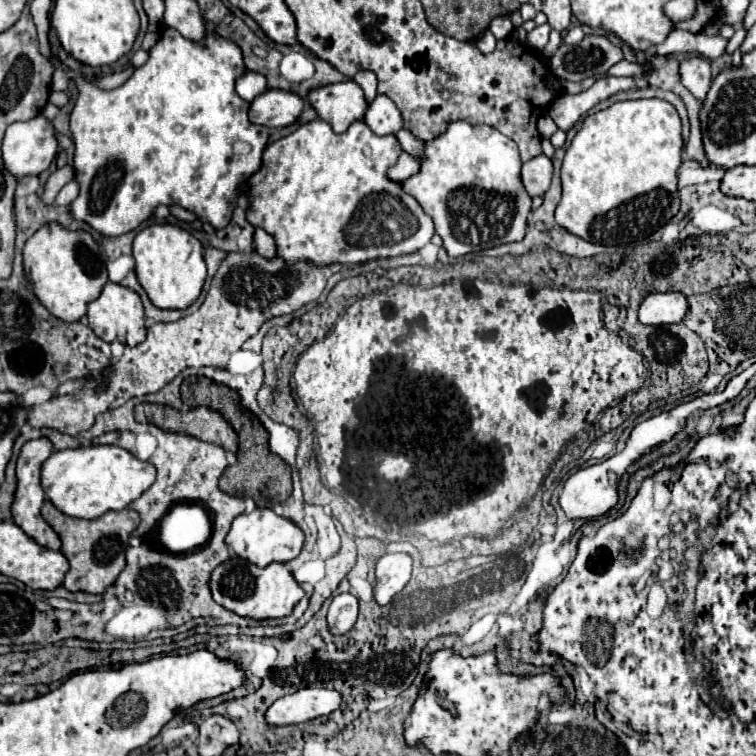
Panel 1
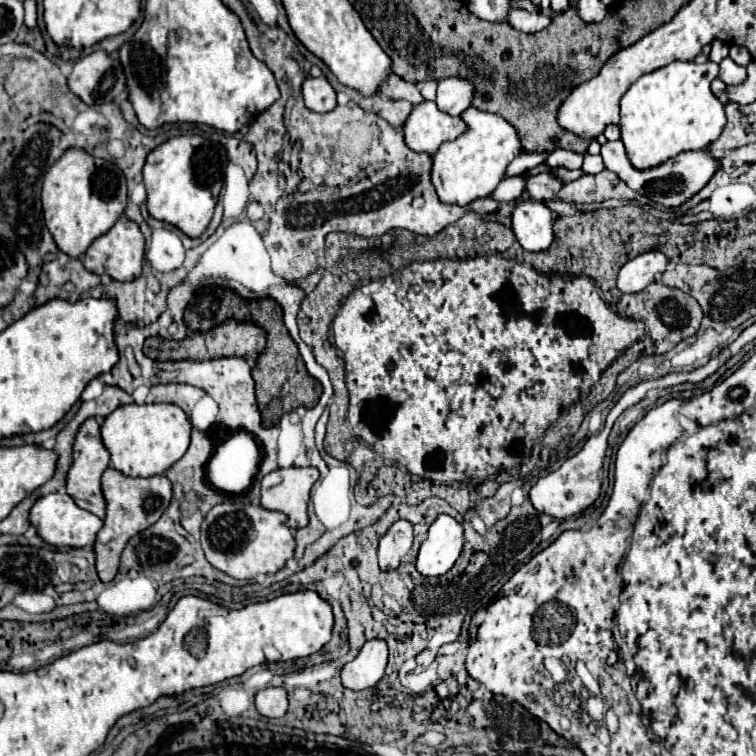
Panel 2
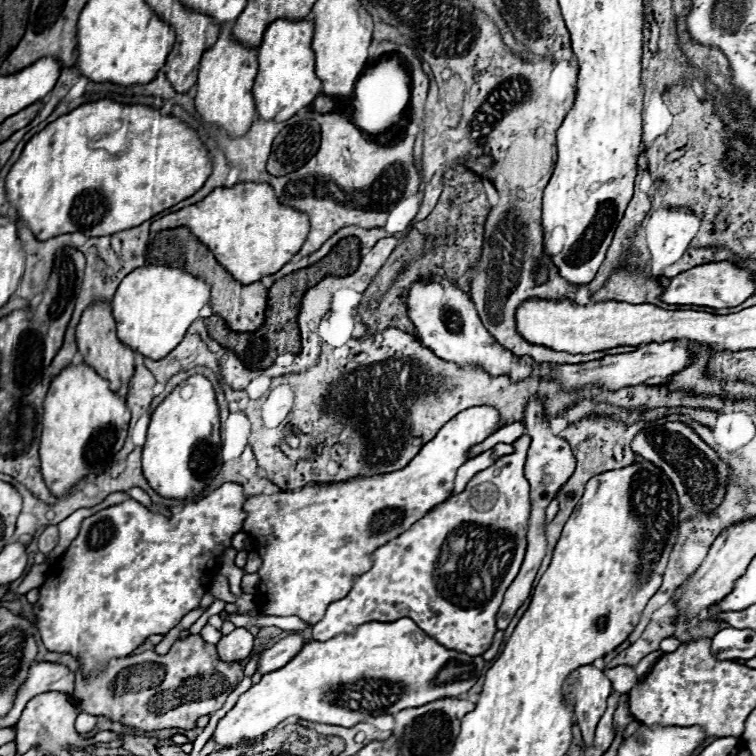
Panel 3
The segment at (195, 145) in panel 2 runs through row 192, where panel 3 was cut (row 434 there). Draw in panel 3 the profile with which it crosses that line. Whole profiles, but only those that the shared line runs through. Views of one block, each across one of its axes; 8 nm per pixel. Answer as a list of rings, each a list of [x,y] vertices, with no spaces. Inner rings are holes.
[[[192,376],[174,388],[154,410],[142,450],[142,472],[150,488],[162,498],[190,502],[204,496],[212,478],[220,472],[220,422],[212,384],[204,376]]]

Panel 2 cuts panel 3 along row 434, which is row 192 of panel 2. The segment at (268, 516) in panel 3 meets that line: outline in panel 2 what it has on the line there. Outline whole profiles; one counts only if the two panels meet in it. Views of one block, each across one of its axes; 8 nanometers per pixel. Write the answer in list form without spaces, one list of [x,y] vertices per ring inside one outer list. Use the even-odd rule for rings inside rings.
[[[472,106],[464,110],[460,118],[464,118],[468,130],[464,130],[460,138],[440,144],[440,150],[436,150],[436,154],[430,156],[432,158],[430,178],[440,202],[466,206],[478,198],[486,198],[500,184],[500,180],[504,180],[506,166],[522,150],[516,130],[504,118],[496,114],[480,112]]]

